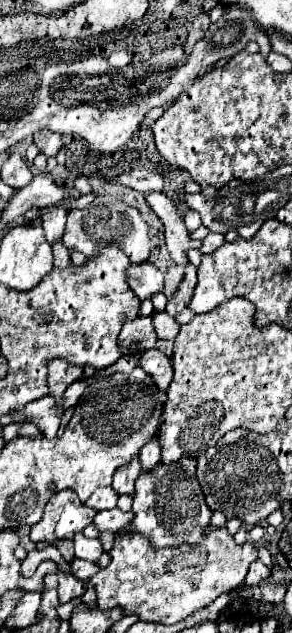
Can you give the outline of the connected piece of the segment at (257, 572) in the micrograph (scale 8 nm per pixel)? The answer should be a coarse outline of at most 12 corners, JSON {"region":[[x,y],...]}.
{"region":[[259,559],[251,563],[245,585],[259,585],[269,577],[269,567]]}

